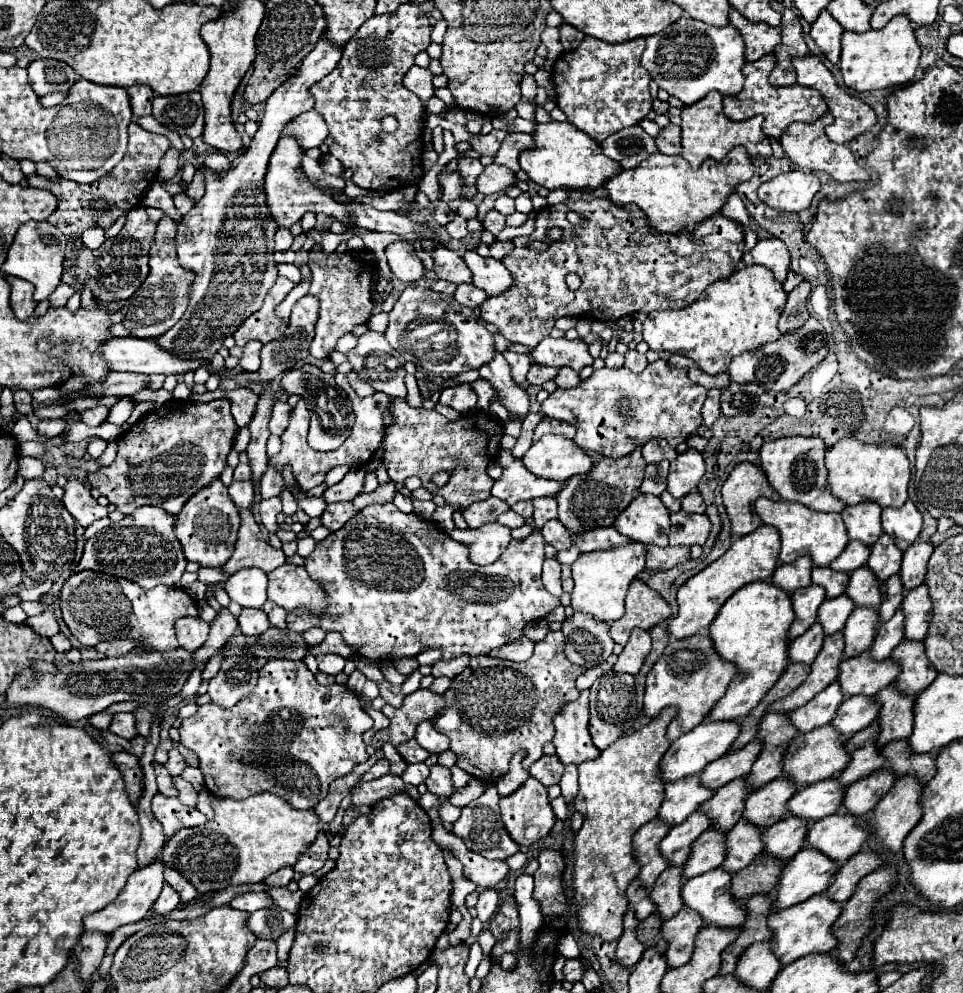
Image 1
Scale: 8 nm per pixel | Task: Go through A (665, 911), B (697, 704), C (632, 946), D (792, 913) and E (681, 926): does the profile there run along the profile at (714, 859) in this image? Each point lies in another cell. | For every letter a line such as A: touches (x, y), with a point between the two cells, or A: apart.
A: touches (679, 875)
B: apart
C: apart
D: apart
E: apart

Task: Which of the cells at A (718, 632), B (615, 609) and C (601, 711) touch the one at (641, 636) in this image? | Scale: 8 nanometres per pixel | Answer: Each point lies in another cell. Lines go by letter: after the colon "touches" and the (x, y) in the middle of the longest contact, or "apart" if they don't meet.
A: apart
B: apart
C: touches (622, 672)

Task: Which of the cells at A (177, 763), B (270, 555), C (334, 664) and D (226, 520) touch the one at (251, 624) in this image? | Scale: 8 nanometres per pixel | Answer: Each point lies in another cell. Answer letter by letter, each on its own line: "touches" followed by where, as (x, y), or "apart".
A: apart
B: apart
C: apart
D: apart

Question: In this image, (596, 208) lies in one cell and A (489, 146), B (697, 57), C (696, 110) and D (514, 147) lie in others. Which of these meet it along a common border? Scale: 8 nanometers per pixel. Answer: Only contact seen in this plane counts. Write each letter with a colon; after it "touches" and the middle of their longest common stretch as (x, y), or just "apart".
A: apart
B: apart
C: apart
D: apart

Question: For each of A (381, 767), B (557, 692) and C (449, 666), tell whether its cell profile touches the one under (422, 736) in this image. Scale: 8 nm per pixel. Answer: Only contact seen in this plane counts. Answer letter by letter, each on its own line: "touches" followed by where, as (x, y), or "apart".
A: apart
B: touches (442, 733)
C: apart

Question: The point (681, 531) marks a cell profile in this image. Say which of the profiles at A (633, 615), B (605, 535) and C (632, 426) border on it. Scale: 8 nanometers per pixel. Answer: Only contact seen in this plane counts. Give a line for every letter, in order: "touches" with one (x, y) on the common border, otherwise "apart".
A: apart
B: apart
C: apart

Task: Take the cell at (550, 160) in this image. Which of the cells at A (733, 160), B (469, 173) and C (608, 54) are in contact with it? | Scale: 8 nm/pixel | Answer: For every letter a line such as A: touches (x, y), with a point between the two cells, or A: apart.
A: touches (610, 177)
B: apart
C: touches (583, 131)

